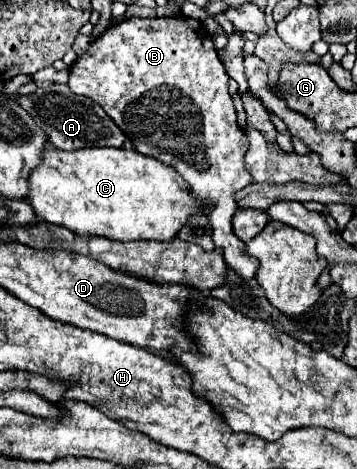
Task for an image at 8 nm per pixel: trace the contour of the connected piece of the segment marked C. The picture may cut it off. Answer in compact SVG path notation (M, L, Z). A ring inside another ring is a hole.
M49 147L43 163L31 173L29 183L31 199L27 201L33 205L35 215L47 223L67 227L77 235L99 235L115 241L173 241L189 217L205 213L203 203L195 199L183 177L173 167L133 149L91 147L79 151L59 151Z

